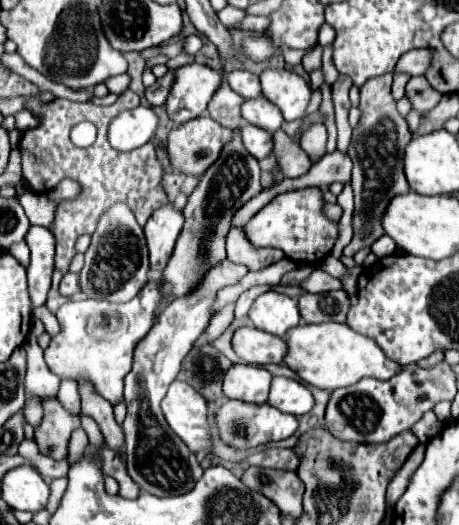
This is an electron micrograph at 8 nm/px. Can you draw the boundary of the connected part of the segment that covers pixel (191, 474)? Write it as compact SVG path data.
M228 259L220 261L206 273L196 289L192 289L184 297L174 299L158 313L156 323L134 349L132 369L124 379L124 401L128 407L128 415L122 425L126 437L126 467L136 485L150 495L184 495L192 491L198 479L204 475L204 469L200 467L196 455L190 453L190 449L184 445L184 441L180 441L180 437L176 437L176 433L172 433L172 429L168 429L160 409L160 401L164 399L170 383L176 379L182 359L188 355L188 351L194 347L196 339L208 325L216 293L222 287L240 281L246 273L248 269L244 269L244 265L236 265Z

